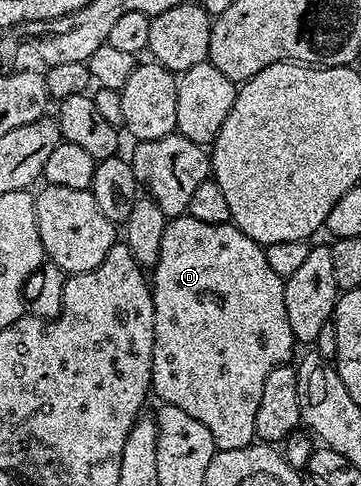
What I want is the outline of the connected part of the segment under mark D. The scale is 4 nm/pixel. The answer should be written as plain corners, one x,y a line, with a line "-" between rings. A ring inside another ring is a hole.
187,213
169,218
162,233
162,249
160,260
150,271
150,286
154,301
154,353
152,354
152,391
160,398
161,404
169,403
185,413
190,413
194,421
202,421
206,429
210,429
210,437
214,437
217,451
226,449
242,449
252,446
256,439
254,420
258,418
258,405
262,401
262,385
266,385
266,377
276,367
283,367
289,362
294,348
290,321
286,317
286,301
284,300
284,280
270,269
266,262
266,253
261,244
256,243
246,233
242,233
231,222
210,223
198,221
198,217

